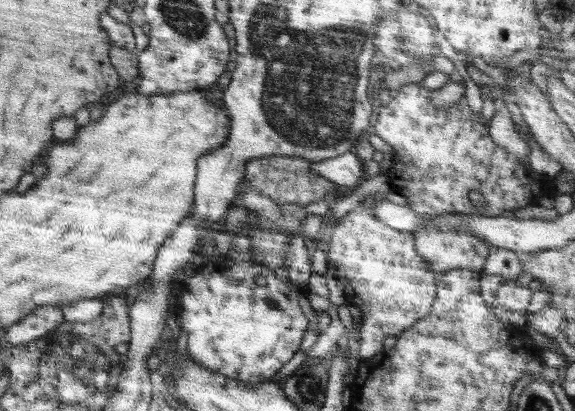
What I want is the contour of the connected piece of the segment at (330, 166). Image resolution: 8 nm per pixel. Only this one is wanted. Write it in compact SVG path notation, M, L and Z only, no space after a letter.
M354 152L345 155L316 161L310 169L322 177L334 181L334 183L348 189L358 185L366 179L364 171L364 160Z

